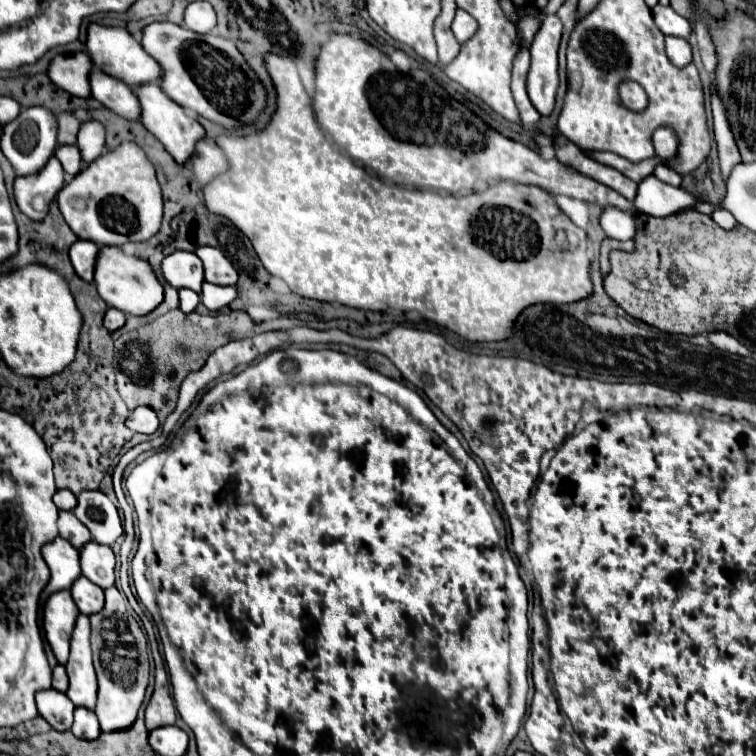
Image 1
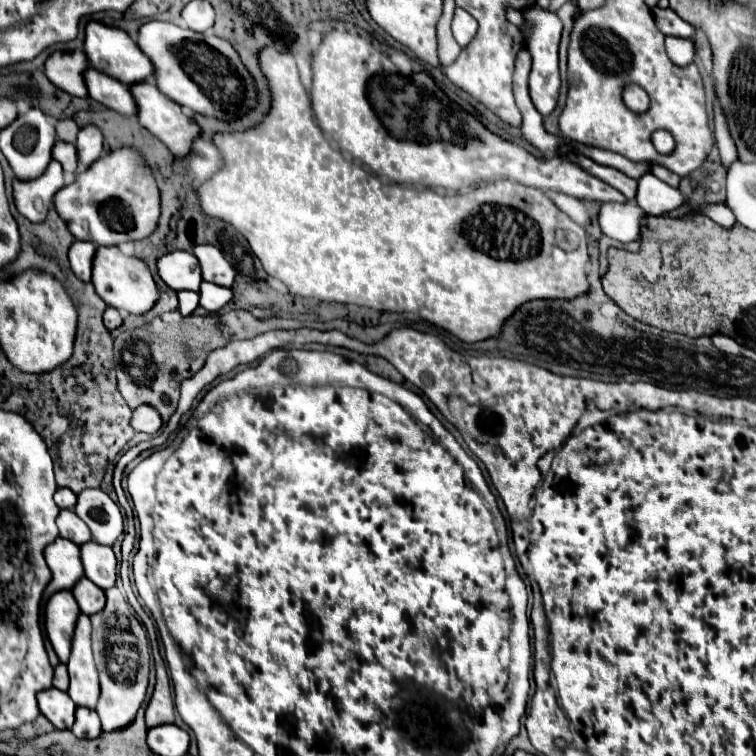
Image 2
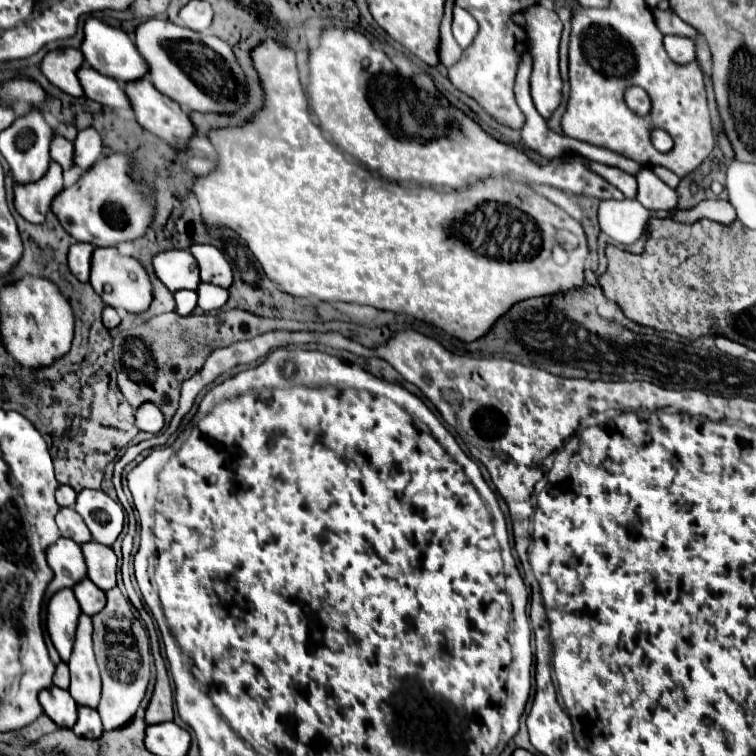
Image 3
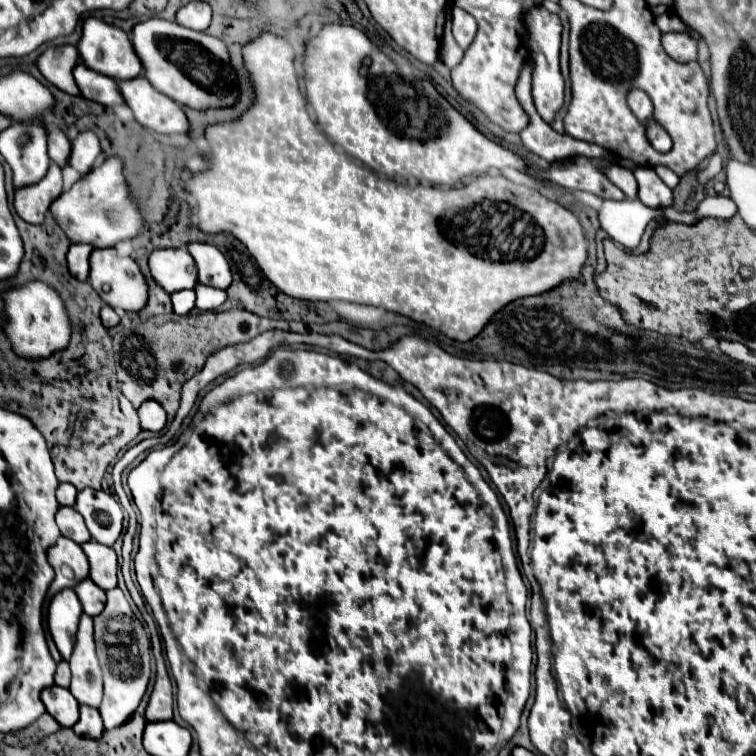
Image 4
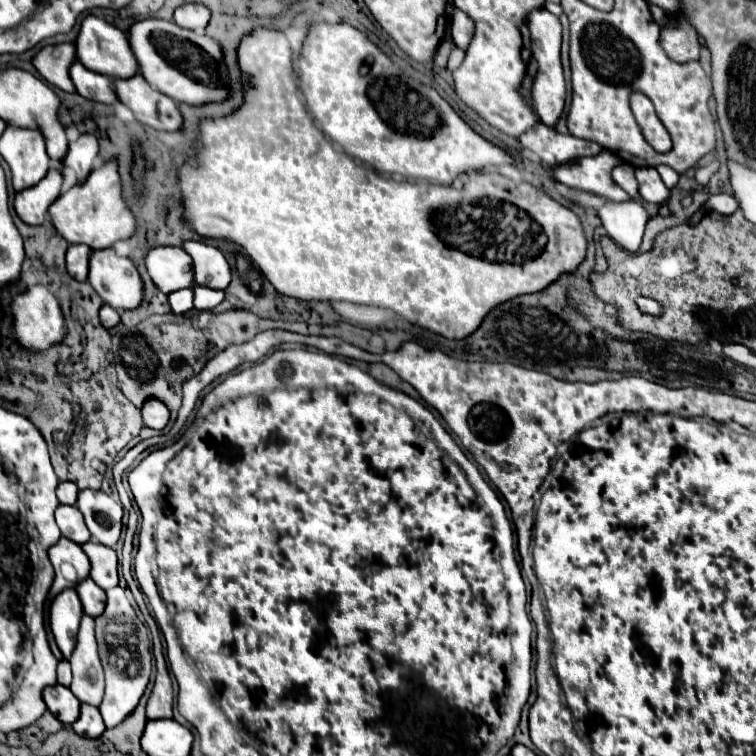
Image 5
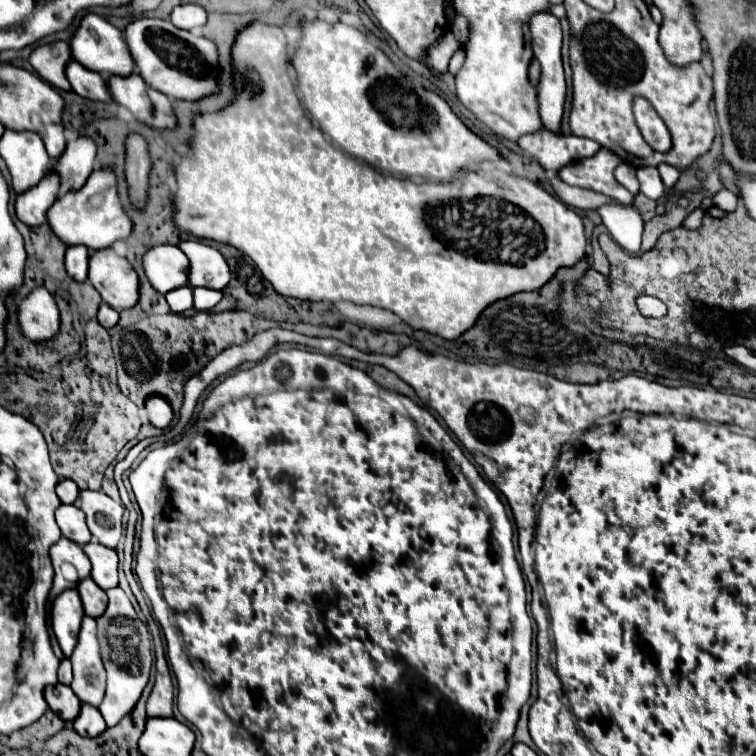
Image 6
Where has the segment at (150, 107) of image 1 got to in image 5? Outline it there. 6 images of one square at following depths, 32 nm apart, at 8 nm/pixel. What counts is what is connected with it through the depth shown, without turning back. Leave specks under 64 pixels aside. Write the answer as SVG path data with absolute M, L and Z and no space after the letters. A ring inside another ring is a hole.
M140 74L132 78L114 78L114 92L118 100L134 112L140 124L162 132L176 132L182 128L182 118L174 100L158 94Z

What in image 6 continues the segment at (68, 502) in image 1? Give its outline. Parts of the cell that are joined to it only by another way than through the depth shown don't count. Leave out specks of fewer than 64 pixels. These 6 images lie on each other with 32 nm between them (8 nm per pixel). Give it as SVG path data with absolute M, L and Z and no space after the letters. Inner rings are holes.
M64 478L64 480L60 480L58 486L56 486L56 494L58 494L58 498L60 498L64 504L72 504L72 502L76 500L76 496L78 496L78 486L76 486L74 480Z

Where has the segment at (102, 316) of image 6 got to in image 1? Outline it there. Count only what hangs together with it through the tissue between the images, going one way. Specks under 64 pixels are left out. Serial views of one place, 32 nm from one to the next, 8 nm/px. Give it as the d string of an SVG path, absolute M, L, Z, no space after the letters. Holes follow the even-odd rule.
M108 308L108 310L106 310L106 314L104 314L104 326L106 326L110 332L122 328L124 322L126 322L126 318L124 318L124 314L122 314L120 310L116 310L116 308Z

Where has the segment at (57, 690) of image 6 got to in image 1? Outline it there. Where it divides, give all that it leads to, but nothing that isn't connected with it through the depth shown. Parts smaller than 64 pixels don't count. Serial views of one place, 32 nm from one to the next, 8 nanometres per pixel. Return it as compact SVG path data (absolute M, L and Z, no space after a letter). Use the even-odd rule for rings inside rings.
M54 688L42 690L36 694L36 706L40 716L46 718L54 730L70 730L76 706L64 692L56 692Z

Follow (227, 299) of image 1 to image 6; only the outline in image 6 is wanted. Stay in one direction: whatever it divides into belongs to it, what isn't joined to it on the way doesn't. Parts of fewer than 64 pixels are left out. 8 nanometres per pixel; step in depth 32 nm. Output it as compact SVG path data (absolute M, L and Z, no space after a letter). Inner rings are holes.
M196 288L194 290L194 308L196 310L212 310L222 298L222 292L208 290L208 288Z

